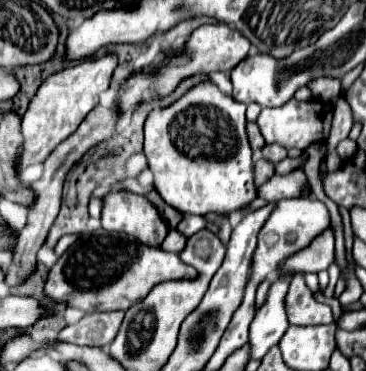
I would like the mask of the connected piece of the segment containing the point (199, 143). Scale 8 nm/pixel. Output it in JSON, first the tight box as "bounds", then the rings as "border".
{"bounds":[145,80,257,214],"border":[[[205,80],[189,88],[171,106],[149,112],[145,154],[155,176],[155,190],[169,206],[187,214],[229,214],[257,196],[251,146],[245,134],[245,108]]]}

